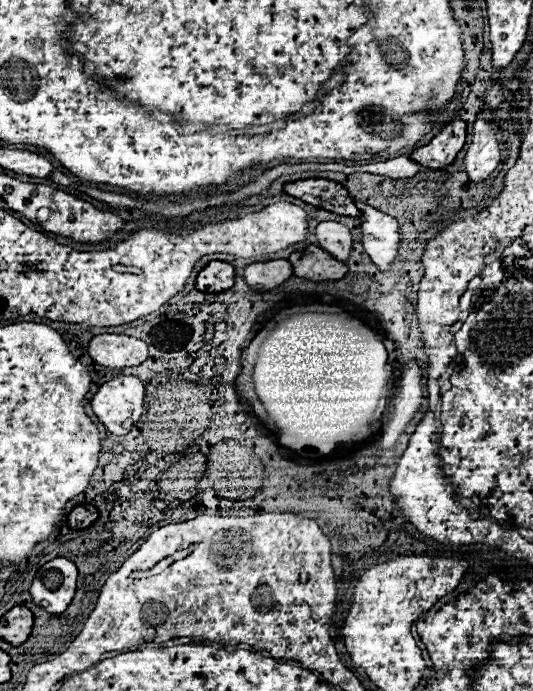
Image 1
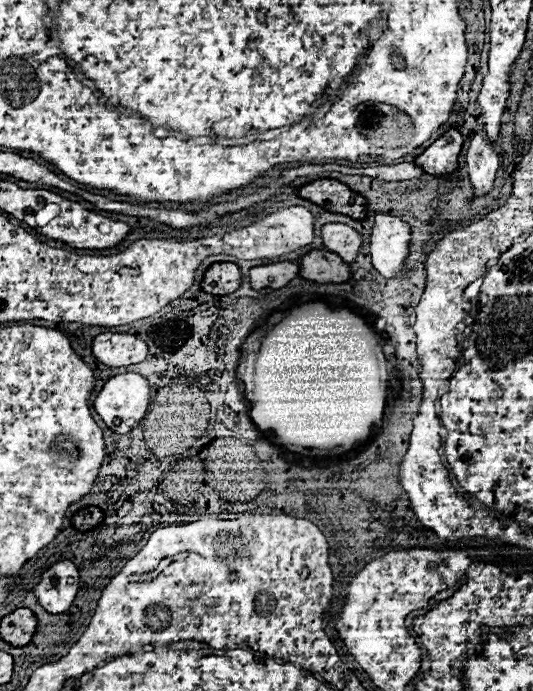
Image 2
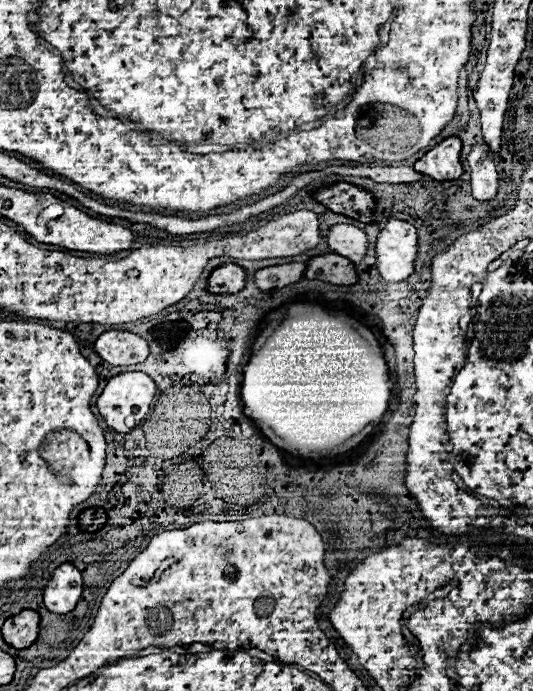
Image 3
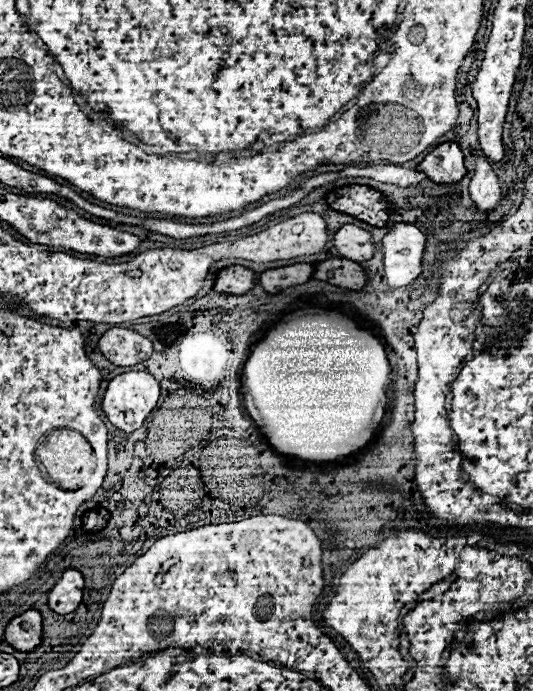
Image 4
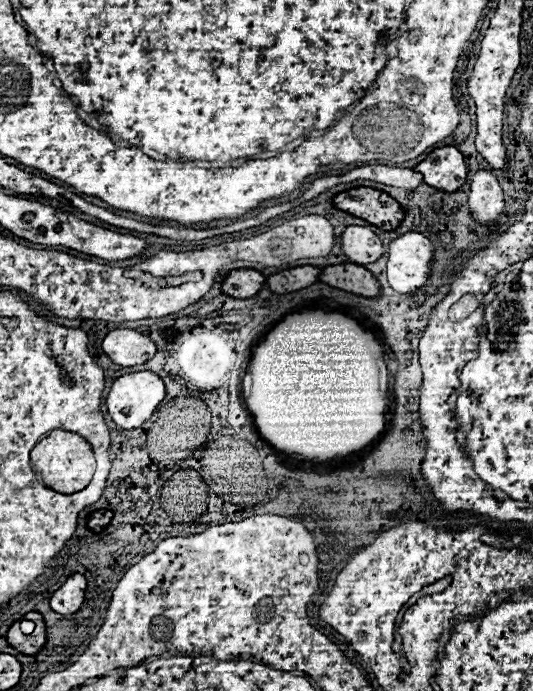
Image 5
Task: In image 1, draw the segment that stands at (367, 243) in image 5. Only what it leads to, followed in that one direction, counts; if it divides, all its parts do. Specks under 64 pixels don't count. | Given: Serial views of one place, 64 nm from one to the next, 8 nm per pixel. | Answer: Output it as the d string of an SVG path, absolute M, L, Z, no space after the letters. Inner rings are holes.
M320 222L316 226L316 236L320 242L320 248L336 256L338 260L348 260L352 250L352 232L344 224L338 222Z

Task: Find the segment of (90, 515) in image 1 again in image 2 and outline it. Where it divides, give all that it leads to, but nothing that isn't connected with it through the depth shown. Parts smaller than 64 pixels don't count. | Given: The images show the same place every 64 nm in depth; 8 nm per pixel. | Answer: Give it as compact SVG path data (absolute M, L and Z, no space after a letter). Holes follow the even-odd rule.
M88 506L84 510L80 510L74 518L72 518L72 526L80 532L92 530L102 522L102 510L98 506Z

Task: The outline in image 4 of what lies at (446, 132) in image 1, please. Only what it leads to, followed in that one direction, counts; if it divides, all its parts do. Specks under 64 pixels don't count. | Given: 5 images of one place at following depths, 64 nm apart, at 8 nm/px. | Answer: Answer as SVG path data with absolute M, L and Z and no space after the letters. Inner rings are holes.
M446 142L434 148L426 158L416 166L418 172L424 172L430 182L436 184L456 184L466 176L464 156L456 142Z

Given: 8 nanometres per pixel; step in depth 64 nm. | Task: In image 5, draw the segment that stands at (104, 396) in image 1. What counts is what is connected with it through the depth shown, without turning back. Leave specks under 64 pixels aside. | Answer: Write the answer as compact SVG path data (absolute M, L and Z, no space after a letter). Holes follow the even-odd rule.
M150 370L132 372L116 378L106 398L112 420L126 428L138 428L158 410L166 396L162 378Z

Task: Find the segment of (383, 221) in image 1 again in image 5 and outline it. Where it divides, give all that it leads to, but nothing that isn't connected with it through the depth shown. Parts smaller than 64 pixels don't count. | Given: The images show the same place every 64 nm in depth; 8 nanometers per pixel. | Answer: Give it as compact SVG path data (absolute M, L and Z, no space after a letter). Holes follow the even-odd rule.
M406 232L392 240L388 250L386 274L390 286L400 294L414 294L430 278L432 242L420 232Z

